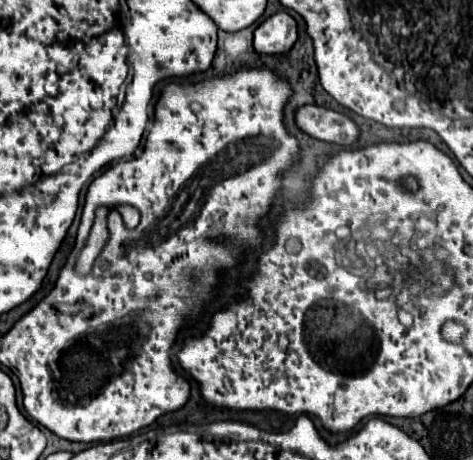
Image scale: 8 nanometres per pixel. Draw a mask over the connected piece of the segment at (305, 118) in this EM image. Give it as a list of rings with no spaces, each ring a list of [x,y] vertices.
[[[302,106],[296,112],[296,124],[306,134],[340,146],[352,146],[360,136],[360,128],[354,120],[322,106]]]

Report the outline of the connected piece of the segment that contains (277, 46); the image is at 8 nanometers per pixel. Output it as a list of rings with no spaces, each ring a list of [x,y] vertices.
[[[276,12],[254,30],[254,48],[260,54],[282,54],[294,46],[296,38],[294,18],[286,12]]]

